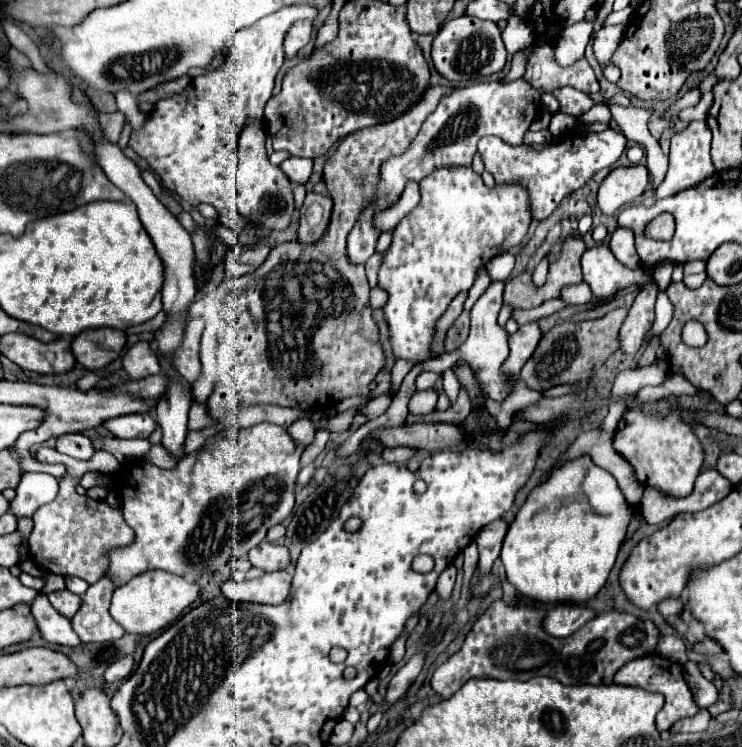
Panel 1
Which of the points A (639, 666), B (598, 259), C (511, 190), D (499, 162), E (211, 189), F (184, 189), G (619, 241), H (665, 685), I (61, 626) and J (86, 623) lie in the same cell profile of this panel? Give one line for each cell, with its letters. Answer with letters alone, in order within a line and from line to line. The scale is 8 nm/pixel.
A H
B
C
D
E F
G
I
J

